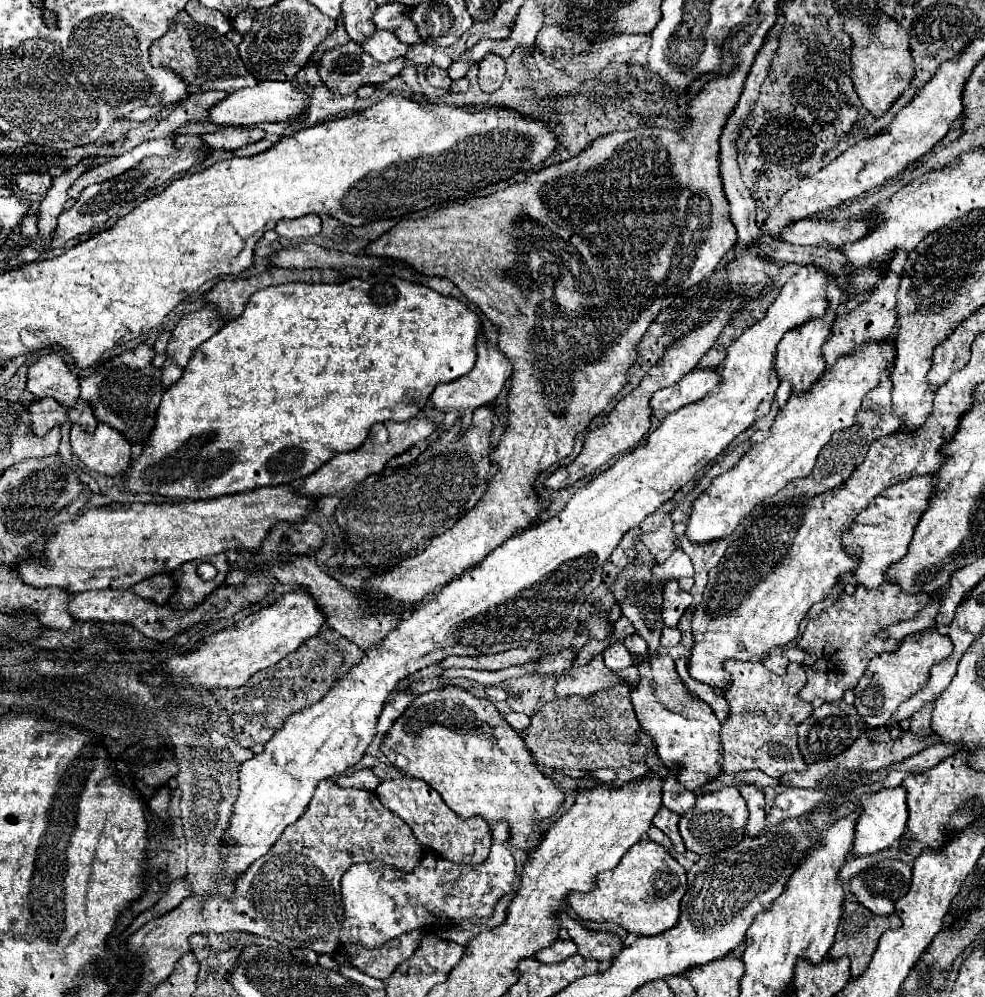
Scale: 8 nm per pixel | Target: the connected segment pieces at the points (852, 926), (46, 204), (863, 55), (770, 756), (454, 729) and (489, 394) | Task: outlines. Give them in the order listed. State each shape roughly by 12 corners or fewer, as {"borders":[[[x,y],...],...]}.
{"borders":[[[847,901],[831,959],[849,957],[859,977],[887,929],[901,919]],[[85,157],[53,179],[39,205],[37,245],[53,233],[69,199],[67,189],[91,167]],[[853,13],[851,79],[883,117],[913,81],[909,33],[887,15]],[[733,661],[723,773],[777,779],[807,765],[797,725],[813,711],[791,663],[779,677]],[[415,697],[381,741],[459,817],[541,841],[565,795],[489,699]],[[477,339],[465,377],[437,385],[433,405],[469,427],[473,411],[495,401],[511,361]]]}

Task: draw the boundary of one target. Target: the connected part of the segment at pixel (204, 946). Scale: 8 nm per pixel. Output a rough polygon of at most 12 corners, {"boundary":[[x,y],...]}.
{"boundary":[[205,935],[191,937],[191,951],[199,961],[209,957],[211,945]]}

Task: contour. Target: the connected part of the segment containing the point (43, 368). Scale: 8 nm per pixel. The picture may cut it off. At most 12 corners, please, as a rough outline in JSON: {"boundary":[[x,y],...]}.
{"boundary":[[61,355],[29,367],[27,389],[73,407],[79,377]]}

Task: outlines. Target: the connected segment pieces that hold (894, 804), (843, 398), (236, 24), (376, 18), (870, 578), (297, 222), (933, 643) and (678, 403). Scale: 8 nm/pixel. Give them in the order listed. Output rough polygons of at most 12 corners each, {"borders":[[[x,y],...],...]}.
{"borders":[[[905,789],[857,797],[853,857],[893,847],[905,833]],[[841,357],[791,393],[769,435],[693,501],[693,543],[729,535],[807,477],[893,361]],[[245,9],[232,20],[241,35],[253,25],[255,9]],[[389,3],[373,13],[377,29],[399,33],[407,45],[419,45],[409,7]],[[933,475],[879,493],[843,535],[867,589],[905,557]],[[317,215],[279,221],[285,239],[305,239],[321,231]],[[933,629],[877,655],[855,687],[855,709],[885,725],[925,685],[953,643]],[[693,369],[659,389],[651,409],[673,413],[699,401],[721,381],[717,371]]]}

